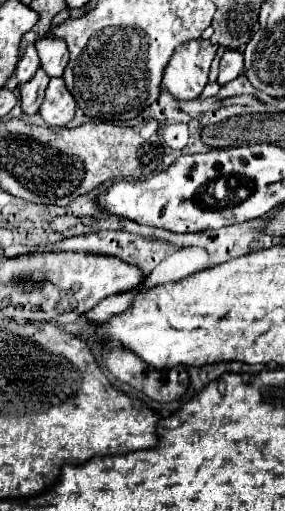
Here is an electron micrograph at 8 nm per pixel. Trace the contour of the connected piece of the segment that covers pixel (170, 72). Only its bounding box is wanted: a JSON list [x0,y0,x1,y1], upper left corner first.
[161,39,217,101]

